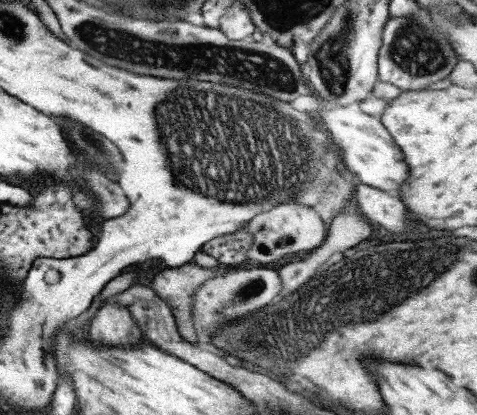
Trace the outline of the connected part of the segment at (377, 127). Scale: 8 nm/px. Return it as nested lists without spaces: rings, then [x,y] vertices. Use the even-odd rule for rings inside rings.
[[[323,110],[323,122],[336,148],[341,151],[347,173],[359,178],[360,183],[384,190],[389,196],[400,198],[400,188],[408,183],[408,163],[403,159],[403,152],[392,139],[377,116],[367,116],[363,112],[349,110]]]

